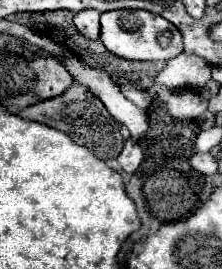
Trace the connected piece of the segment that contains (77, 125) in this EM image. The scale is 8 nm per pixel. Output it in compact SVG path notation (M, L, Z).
M73 84L69 90L65 90L59 98L51 98L47 102L39 102L35 106L29 106L27 110L23 110L19 116L33 120L33 122L41 122L47 124L51 128L63 130L65 134L71 136L73 142L87 146L89 150L93 150L101 160L111 160L117 158L123 150L123 138L119 134L119 124L111 118L111 114L107 112L107 108L99 102L99 98L95 98L89 90L85 90L79 84Z

